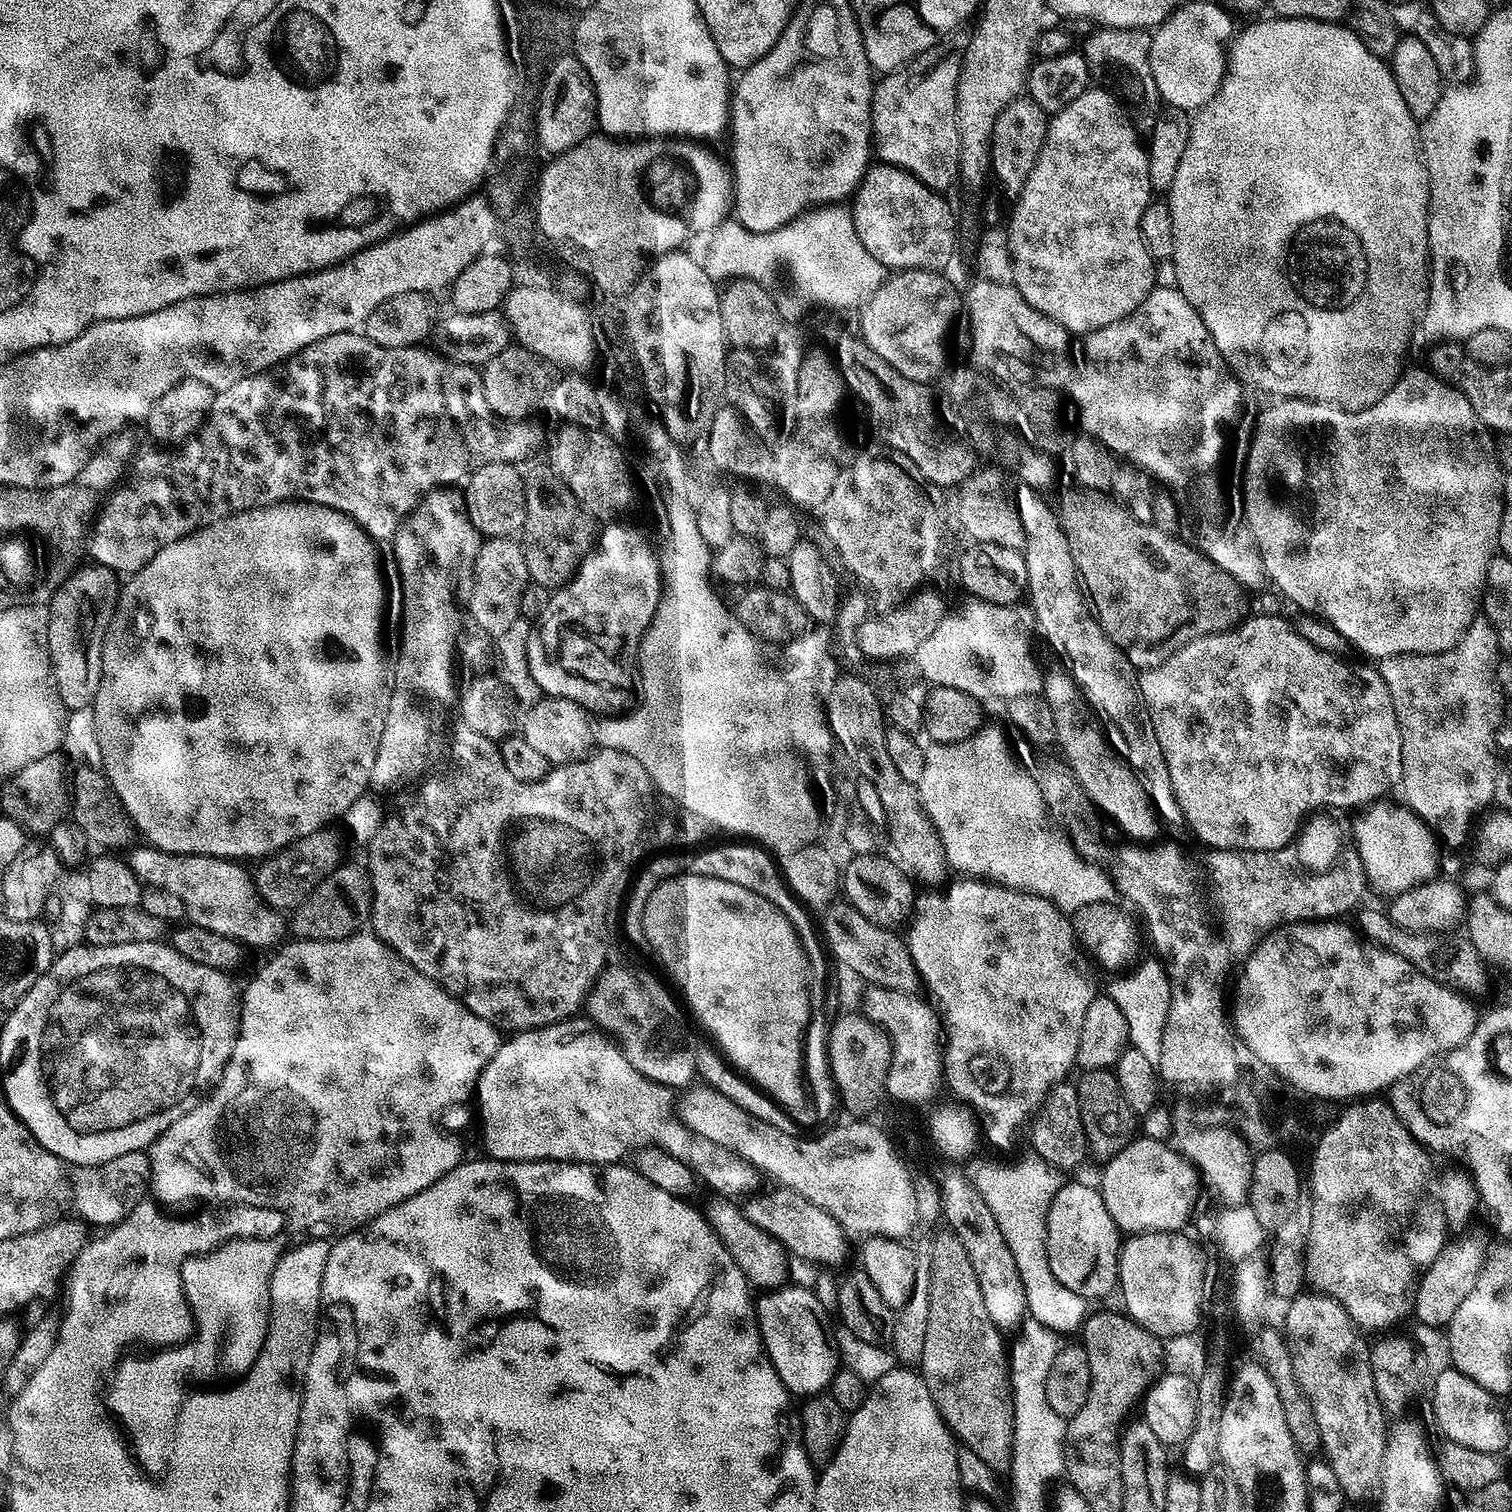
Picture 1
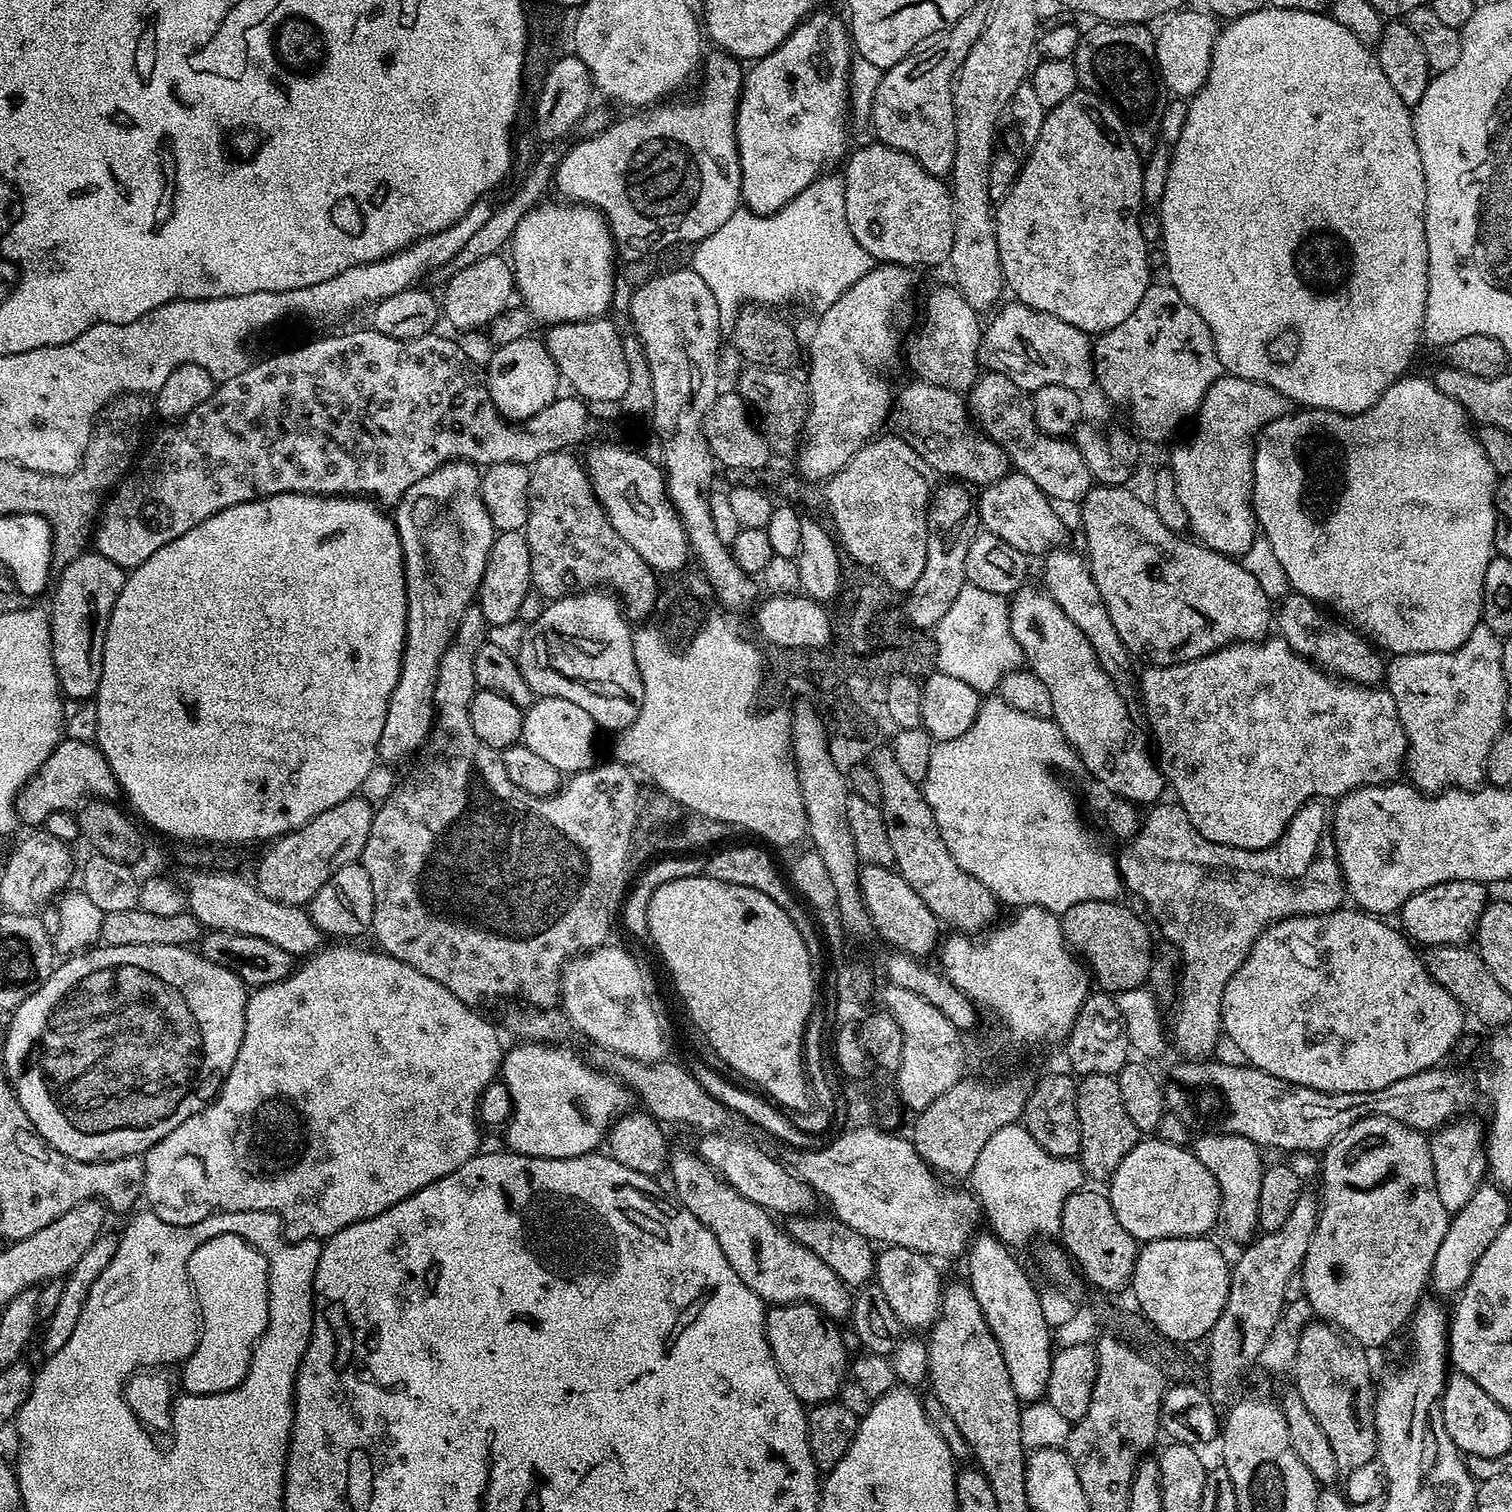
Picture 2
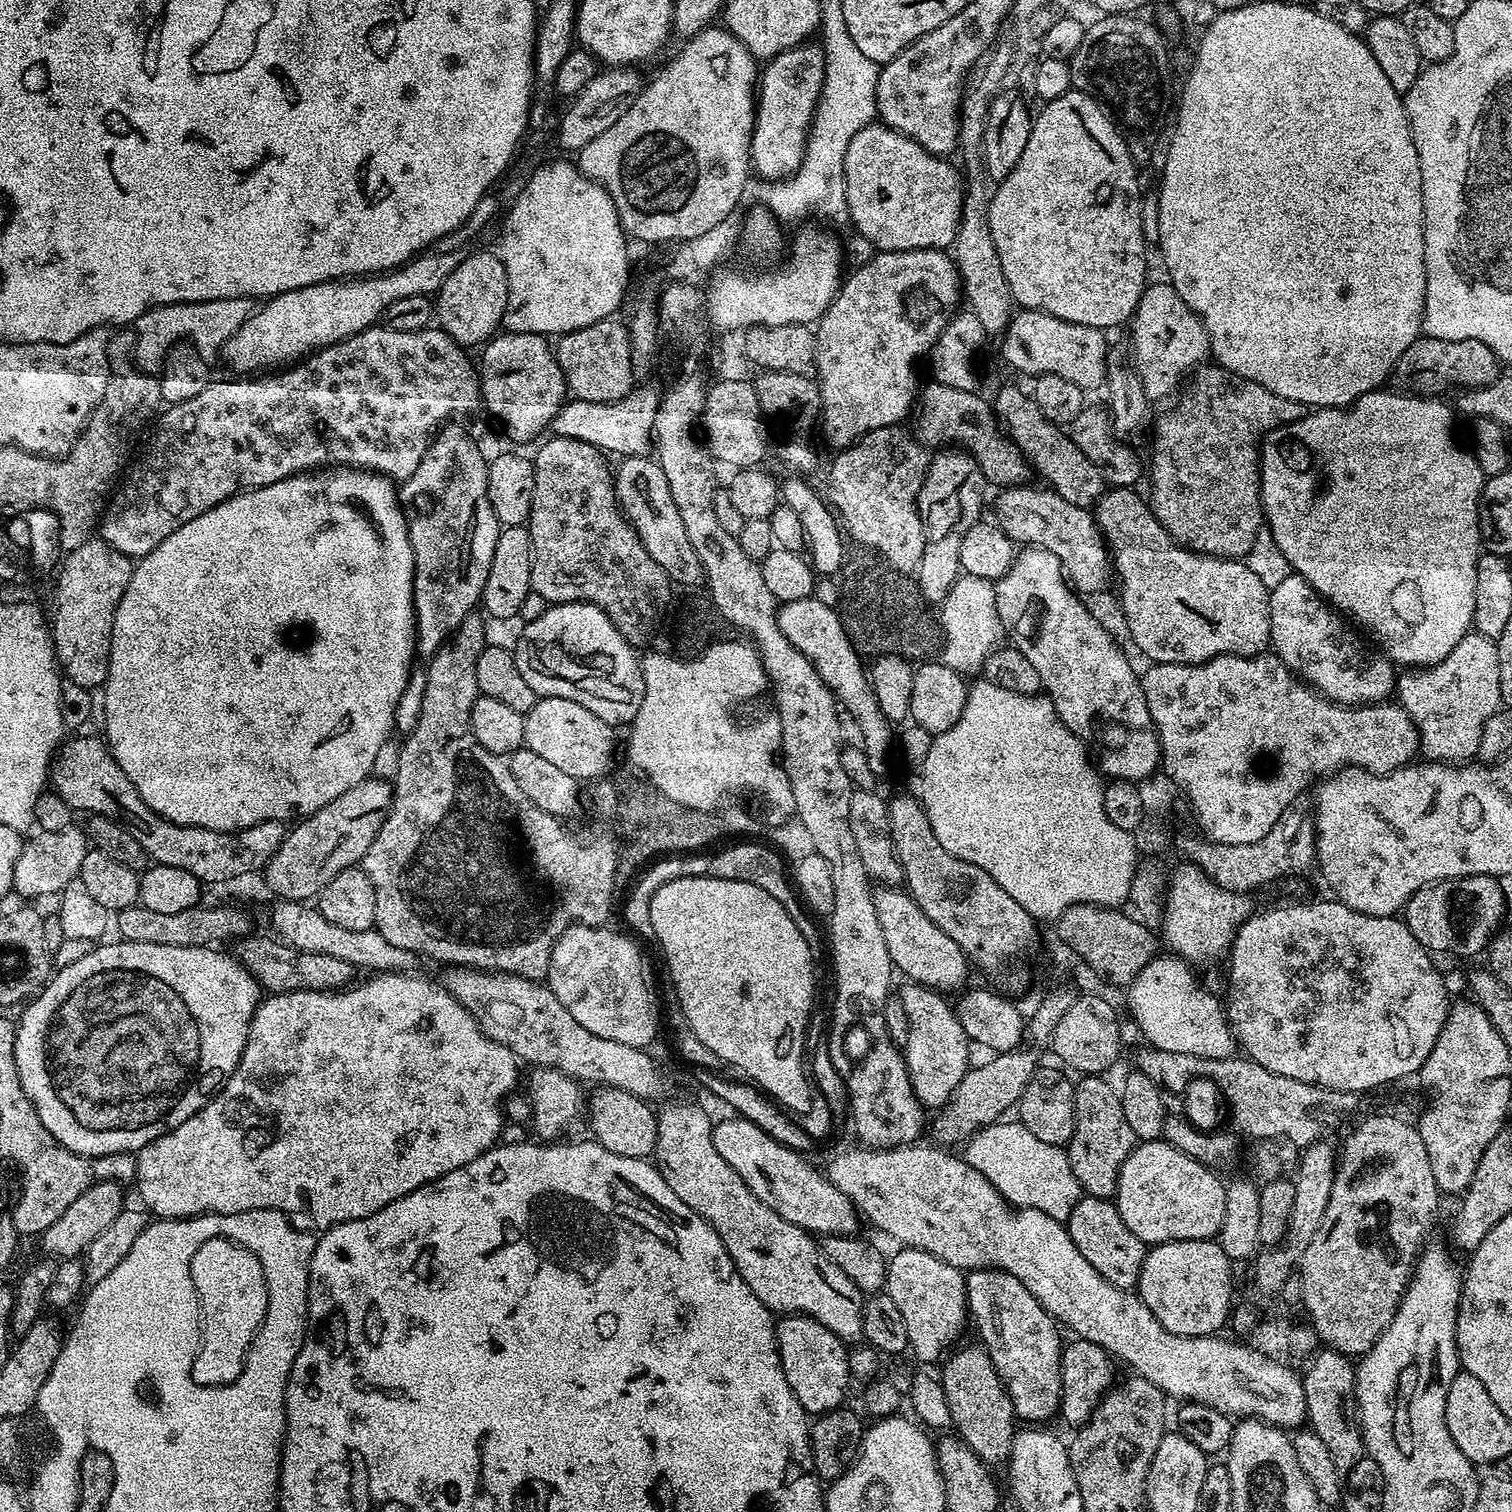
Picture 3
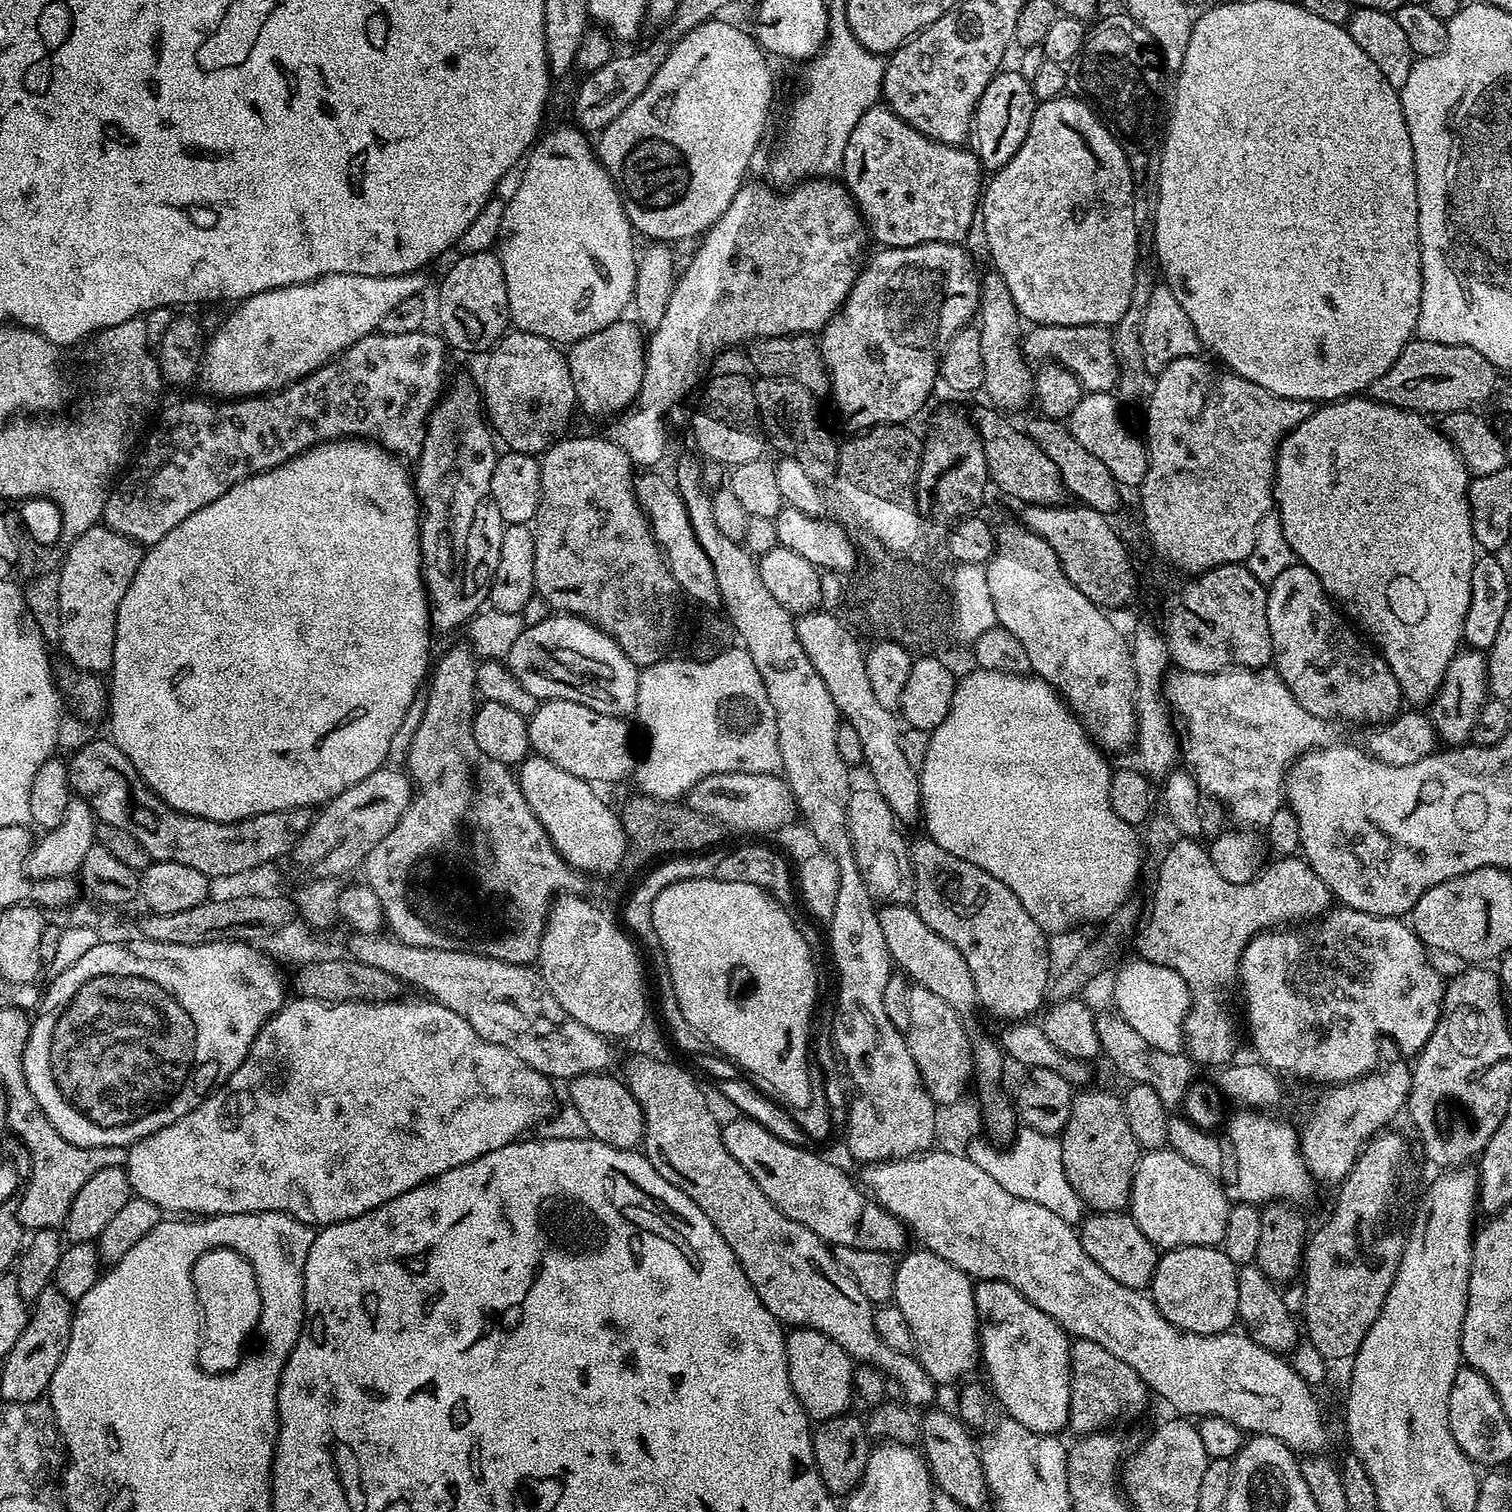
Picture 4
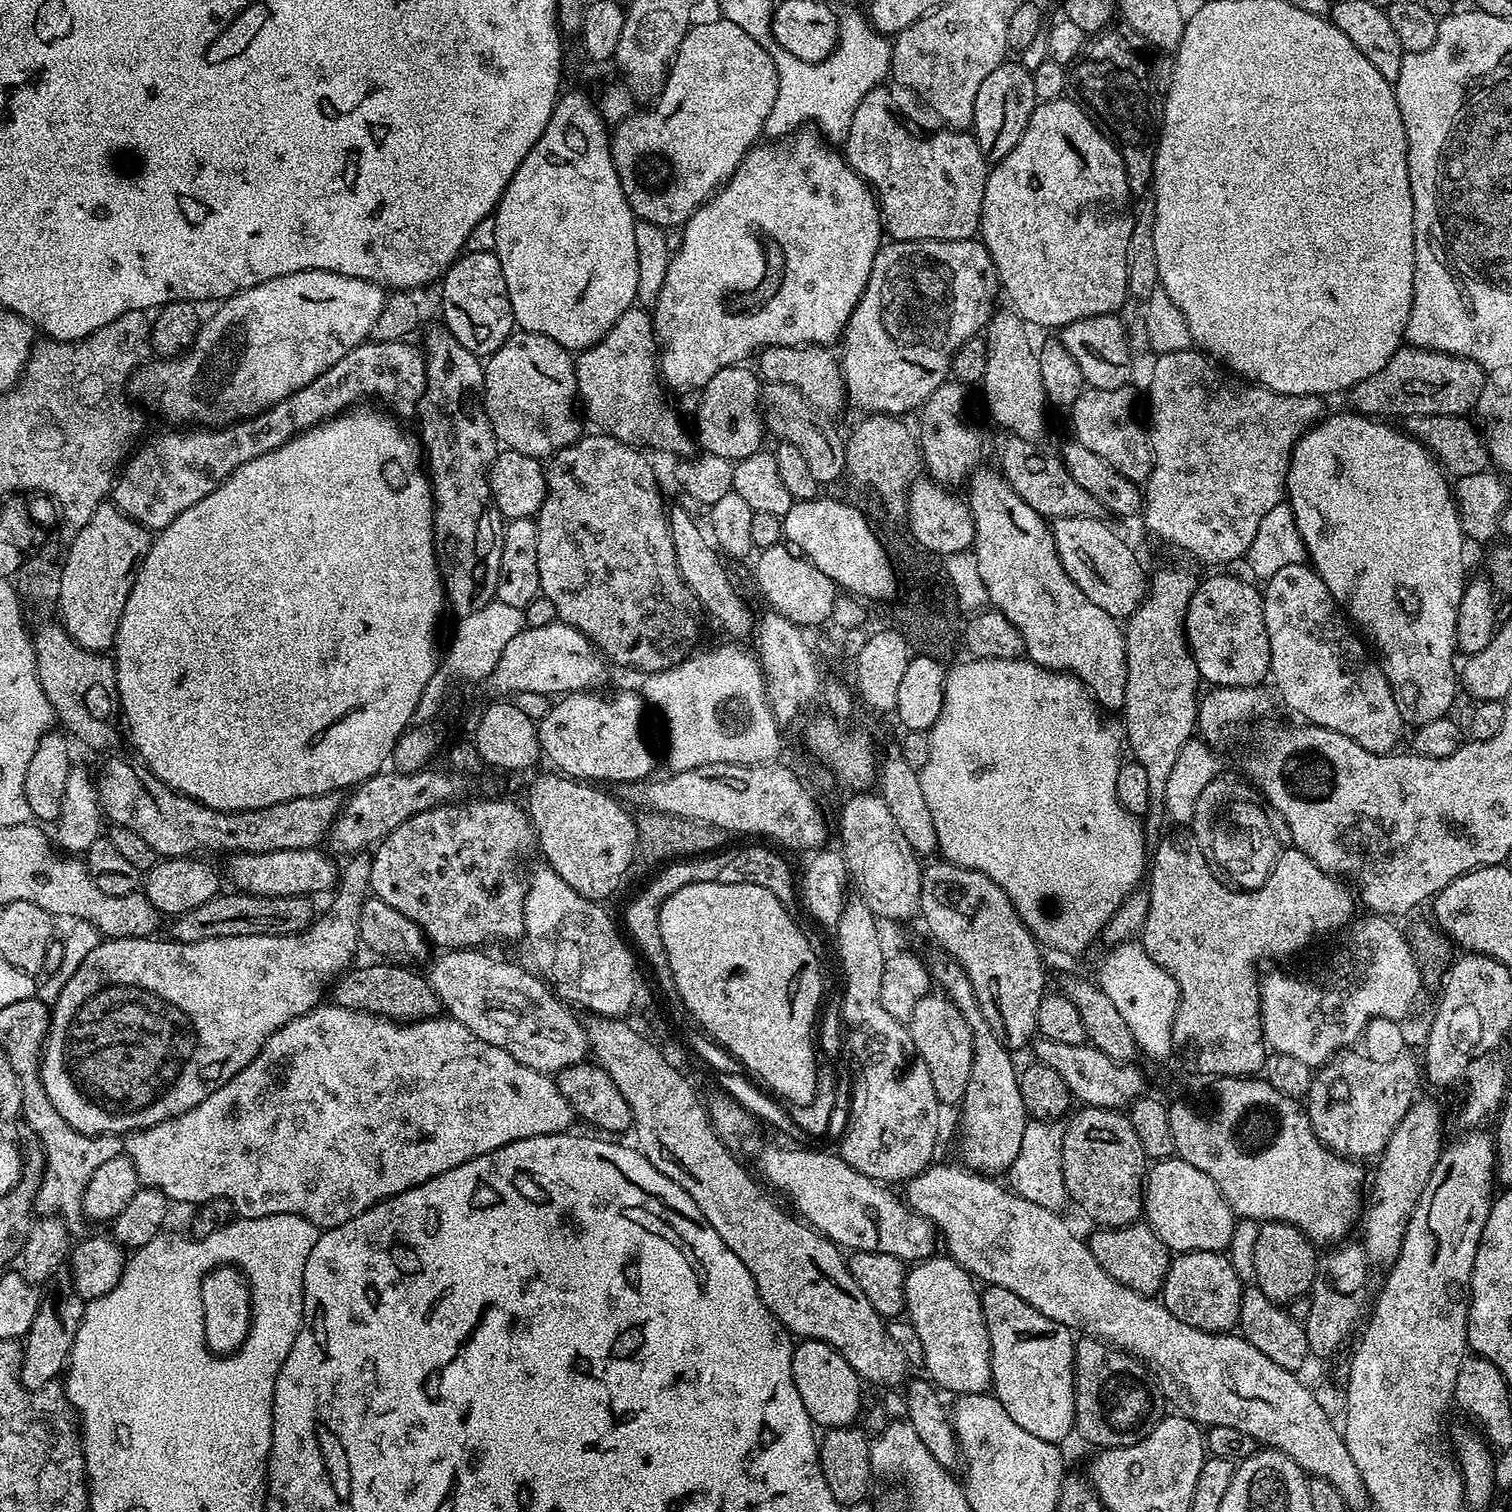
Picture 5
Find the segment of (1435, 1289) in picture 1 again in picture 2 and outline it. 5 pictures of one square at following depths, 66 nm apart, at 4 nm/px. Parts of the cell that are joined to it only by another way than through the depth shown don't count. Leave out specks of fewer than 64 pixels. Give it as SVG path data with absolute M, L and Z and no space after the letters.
M1481 1182L1478 1190L1474 1190L1474 1198L1462 1206L1462 1210L1451 1213L1446 1238L1442 1238L1442 1246L1438 1246L1438 1254L1434 1254L1434 1266L1430 1277L1431 1287L1436 1287L1435 1295L1440 1298L1444 1296L1455 1297L1466 1286L1474 1266L1478 1266L1478 1258L1498 1238L1502 1226L1510 1218L1508 1212L1509 1197L1504 1195L1501 1188L1492 1182Z

